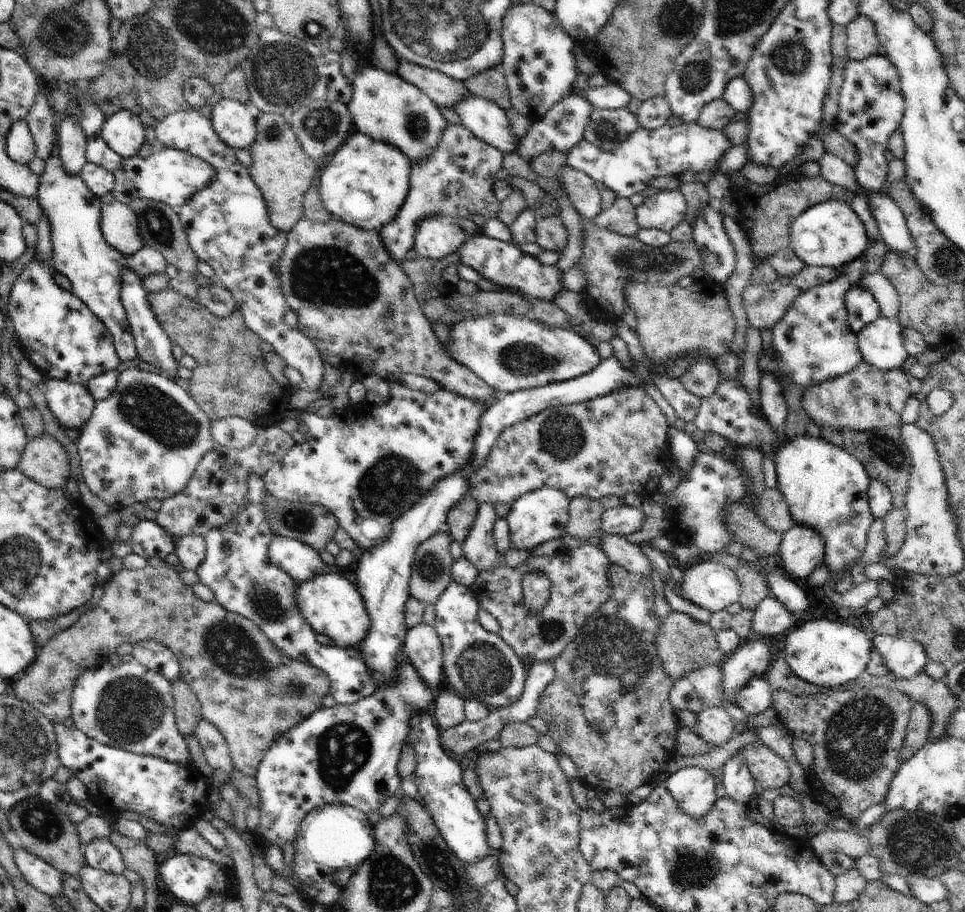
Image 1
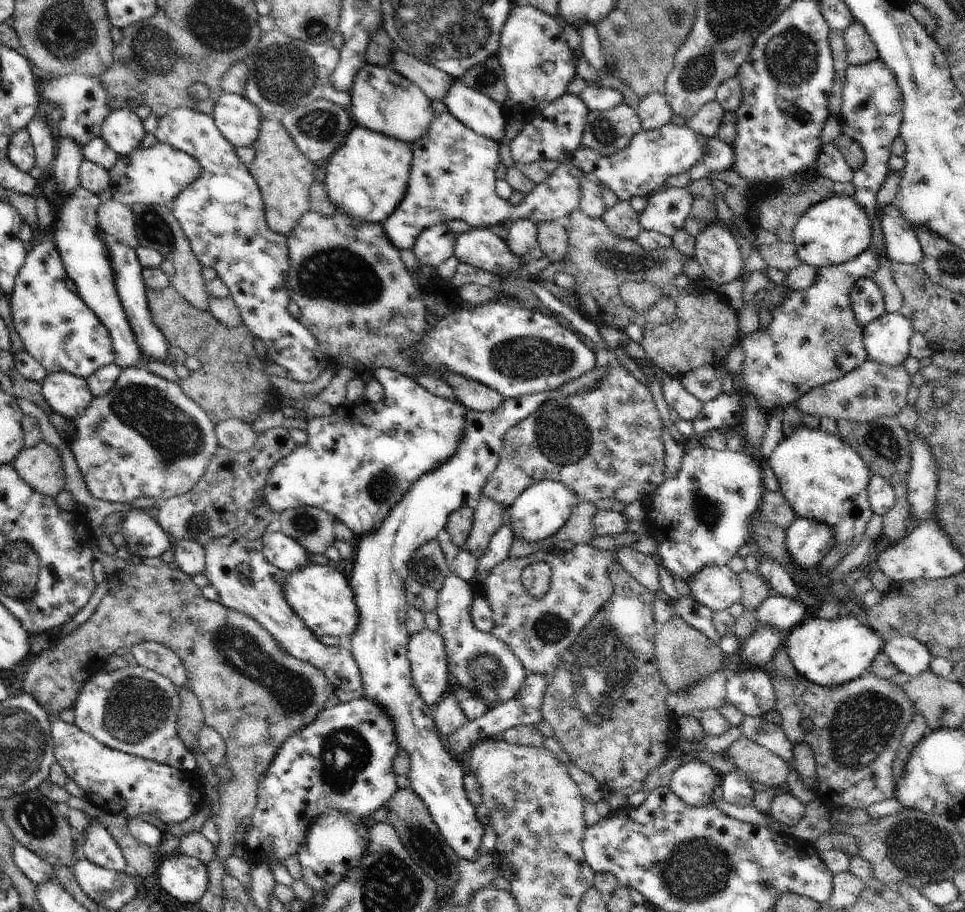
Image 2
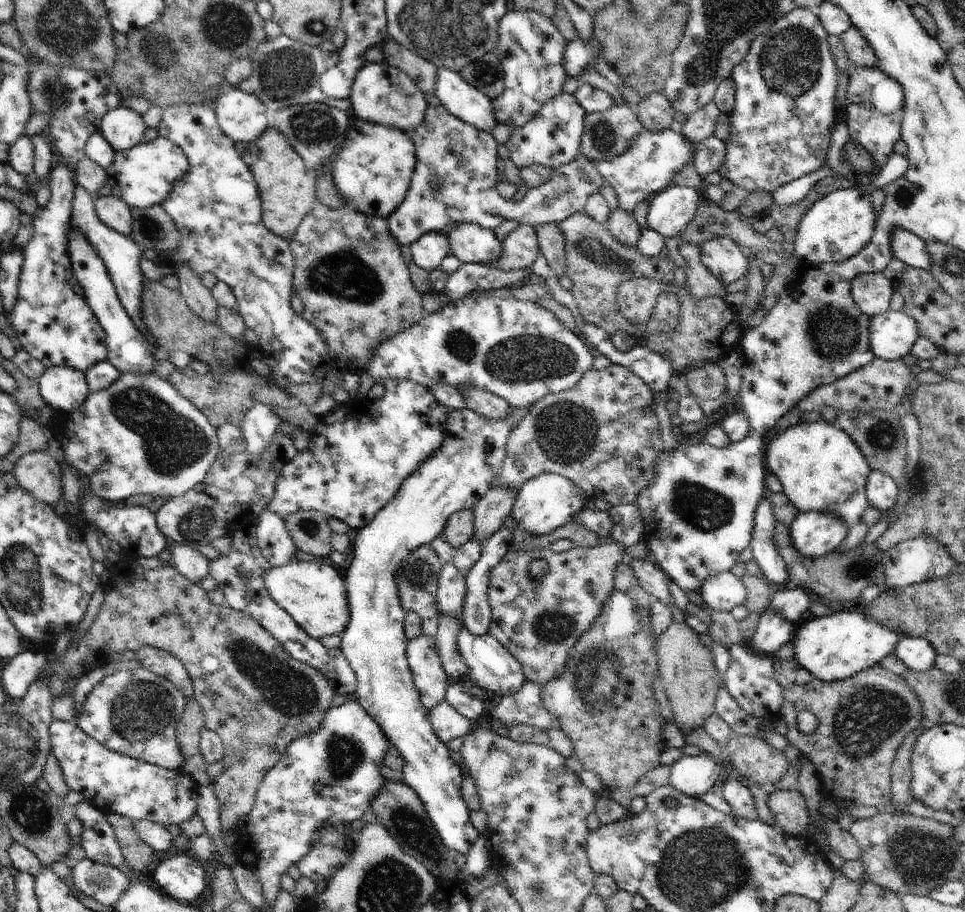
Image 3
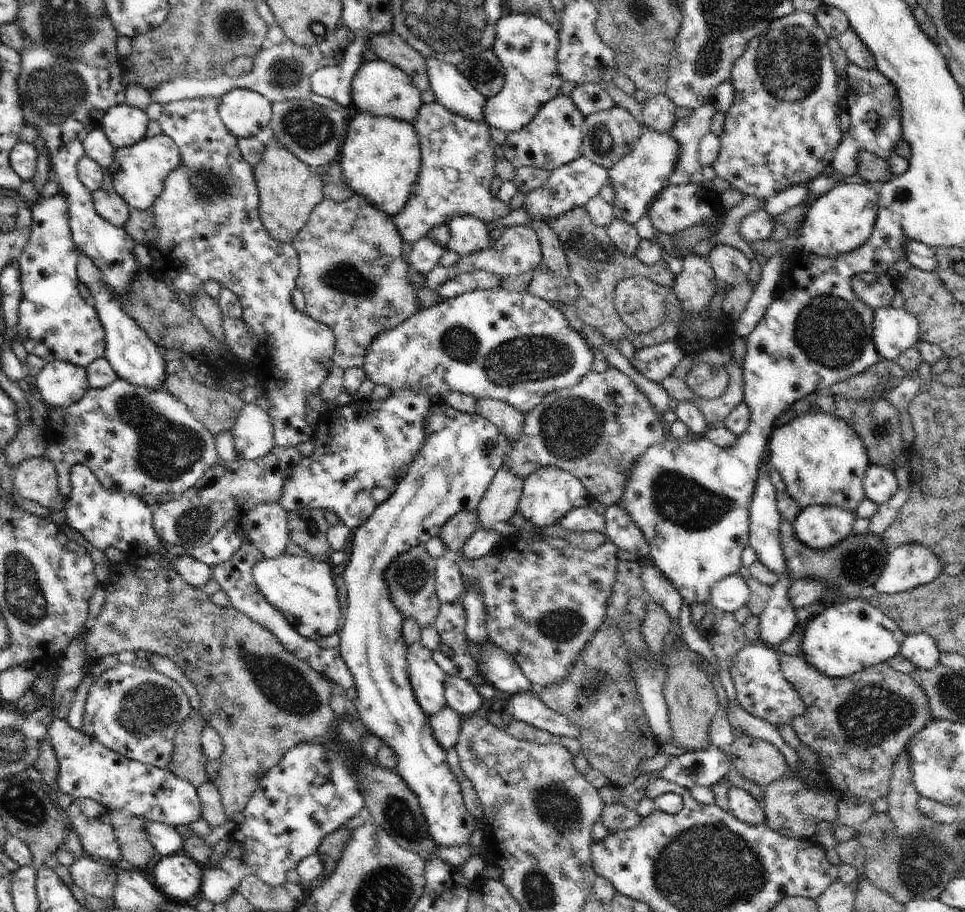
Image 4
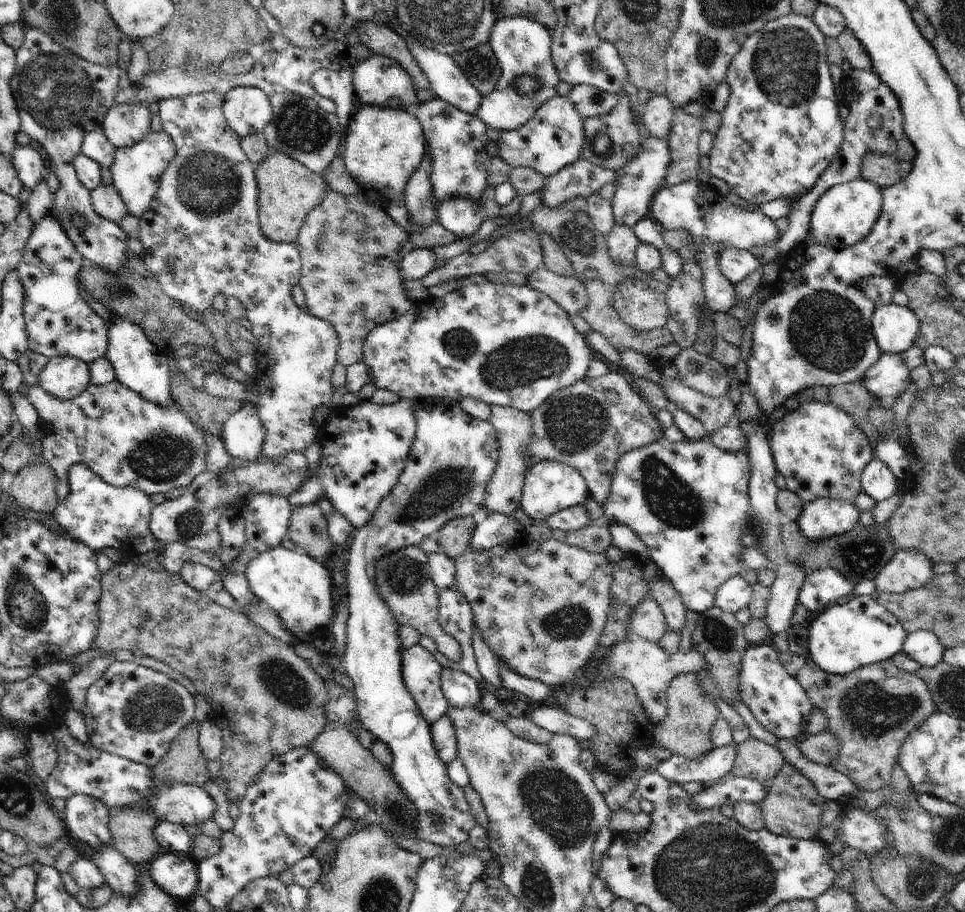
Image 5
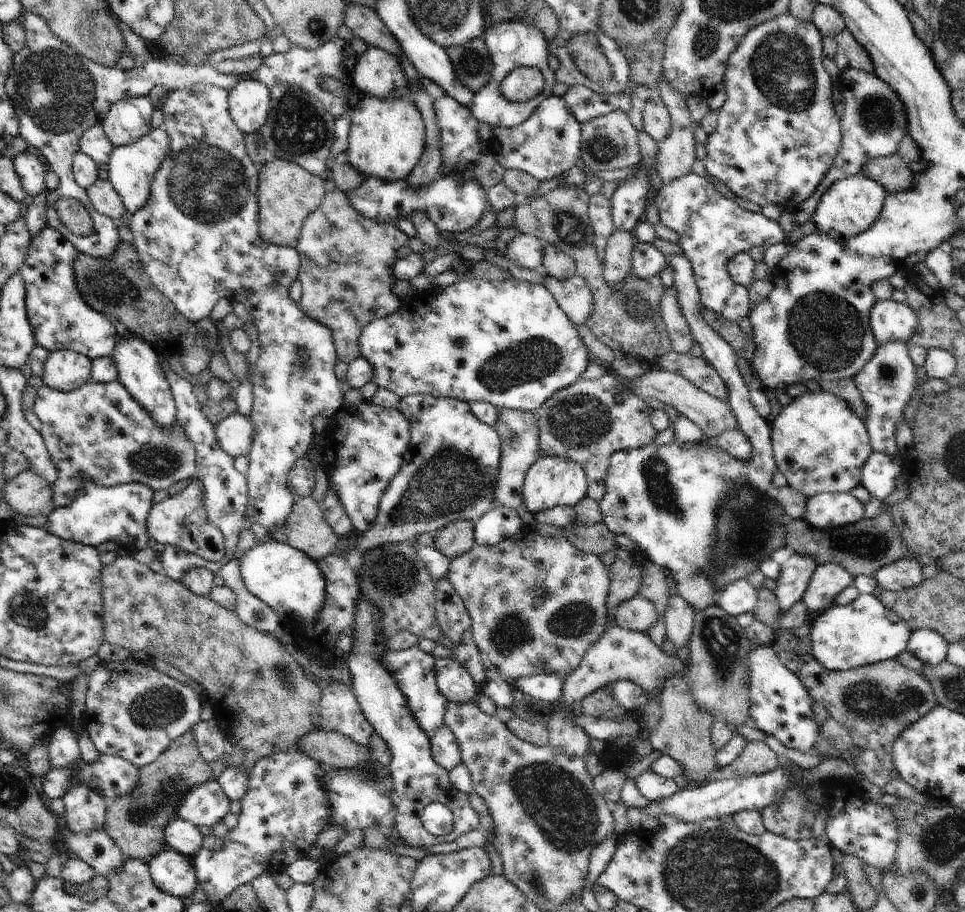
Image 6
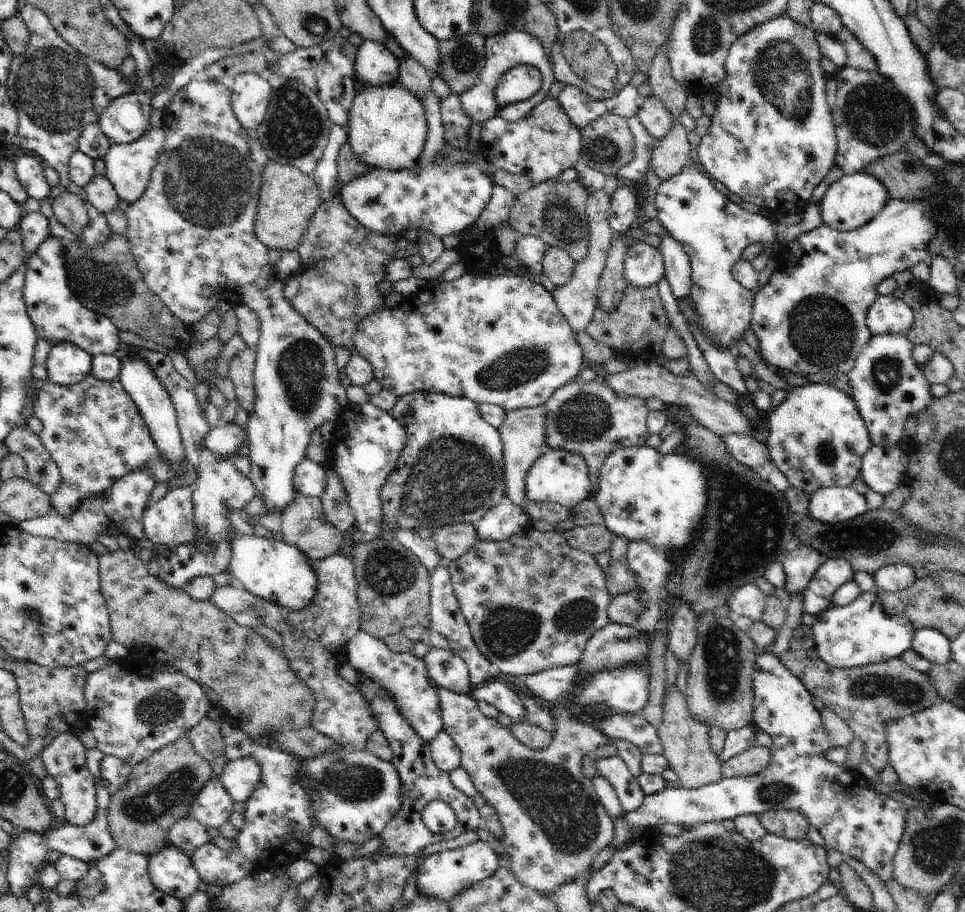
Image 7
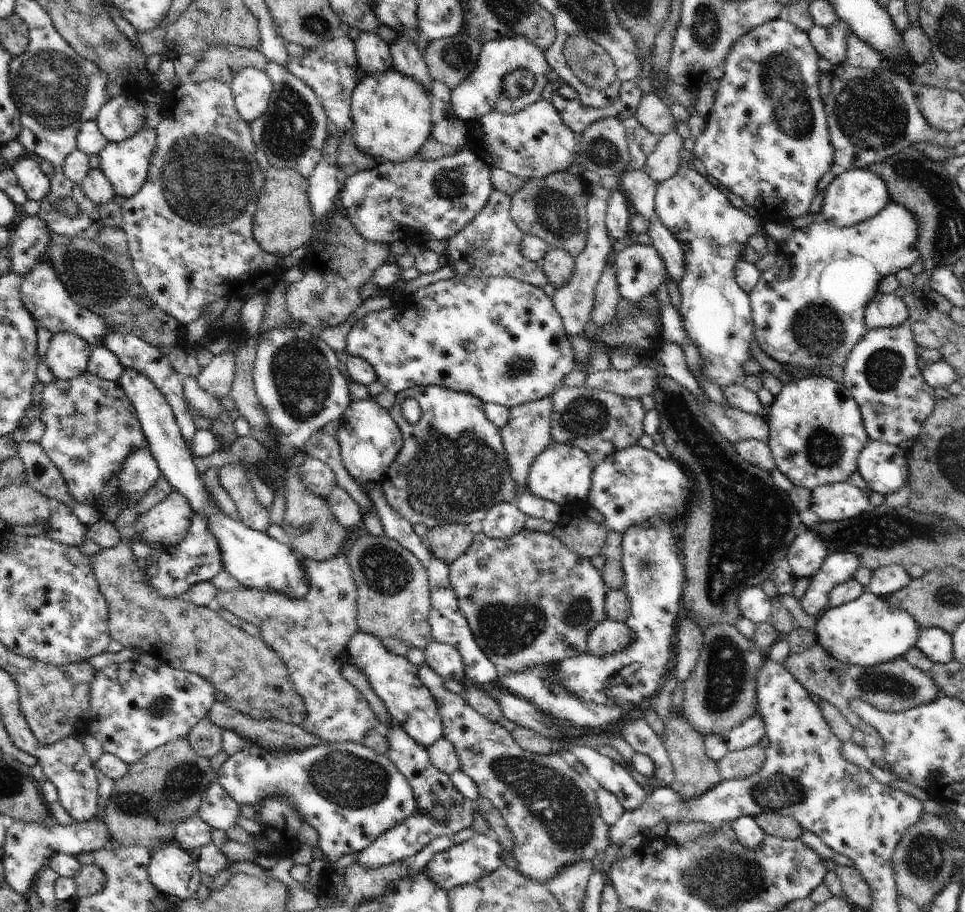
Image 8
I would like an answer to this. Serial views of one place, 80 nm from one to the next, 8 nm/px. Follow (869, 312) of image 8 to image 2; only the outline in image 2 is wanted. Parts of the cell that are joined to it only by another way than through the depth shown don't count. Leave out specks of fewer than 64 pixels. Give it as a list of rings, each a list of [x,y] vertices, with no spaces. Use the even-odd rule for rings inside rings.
[[[884,313],[863,328],[862,340],[868,360],[884,366],[902,365],[909,354],[909,340],[915,330],[902,313]]]

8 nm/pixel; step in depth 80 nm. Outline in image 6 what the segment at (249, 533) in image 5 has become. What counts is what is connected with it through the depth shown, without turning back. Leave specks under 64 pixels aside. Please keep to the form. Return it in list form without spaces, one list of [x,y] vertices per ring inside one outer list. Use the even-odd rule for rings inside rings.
[[[194,84],[190,88],[184,88],[183,90],[176,90],[170,95],[168,99],[164,100],[162,104],[162,111],[164,112],[164,124],[161,128],[166,130],[170,140],[170,152],[168,156],[164,158],[164,162],[160,164],[160,168],[156,170],[154,174],[154,181],[150,188],[150,196],[146,200],[146,204],[132,214],[132,220],[130,220],[130,230],[134,236],[134,248],[138,252],[138,258],[142,262],[143,270],[146,272],[146,276],[150,278],[152,286],[162,292],[170,302],[172,302],[176,308],[176,311],[190,320],[192,323],[198,323],[199,320],[210,317],[210,314],[214,308],[214,305],[220,300],[220,298],[226,298],[232,303],[241,303],[247,308],[248,314],[250,314],[250,320],[254,322],[256,330],[258,330],[258,345],[260,349],[260,355],[256,360],[256,368],[254,368],[254,374],[252,374],[252,394],[254,397],[254,405],[252,406],[252,413],[249,415],[252,424],[254,424],[254,440],[252,440],[252,448],[250,448],[250,454],[248,459],[250,461],[250,468],[246,474],[248,482],[248,508],[246,508],[246,516],[248,521],[246,527],[248,527],[254,533],[257,542],[269,542],[273,541],[272,534],[276,530],[284,527],[284,522],[288,518],[288,514],[292,511],[292,506],[296,500],[296,496],[288,490],[288,472],[290,468],[300,460],[304,458],[309,450],[311,443],[314,438],[314,428],[312,426],[313,420],[318,415],[324,414],[324,416],[332,418],[338,410],[346,406],[345,393],[340,389],[340,380],[336,377],[335,366],[337,362],[337,353],[334,346],[334,340],[332,340],[332,330],[328,326],[324,326],[322,322],[316,322],[312,318],[308,318],[302,310],[300,310],[299,304],[290,300],[288,296],[288,290],[292,283],[298,279],[298,272],[301,266],[300,254],[296,251],[295,247],[284,247],[274,246],[274,244],[268,244],[258,236],[258,218],[259,218],[259,201],[258,201],[258,188],[259,188],[259,173],[261,170],[260,165],[254,164],[248,157],[246,151],[246,134],[242,132],[238,126],[234,125],[234,120],[228,112],[228,90],[213,86],[210,84]]]

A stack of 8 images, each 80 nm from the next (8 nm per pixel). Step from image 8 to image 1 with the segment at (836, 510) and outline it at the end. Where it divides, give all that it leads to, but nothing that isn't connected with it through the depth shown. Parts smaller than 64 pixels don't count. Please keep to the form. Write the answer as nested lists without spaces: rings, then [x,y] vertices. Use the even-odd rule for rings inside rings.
[[[795,524],[783,534],[778,563],[790,578],[806,580],[823,565],[824,551],[823,538],[815,530]]]

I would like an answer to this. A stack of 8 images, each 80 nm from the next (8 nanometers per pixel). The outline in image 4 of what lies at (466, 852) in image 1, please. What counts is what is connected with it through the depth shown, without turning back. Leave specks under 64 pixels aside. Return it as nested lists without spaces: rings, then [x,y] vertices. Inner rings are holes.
[[[434,398],[433,408],[430,411],[429,418],[427,419],[427,425],[425,426],[427,441],[422,447],[422,450],[418,453],[418,456],[414,459],[410,470],[406,473],[406,476],[398,483],[396,490],[392,493],[392,496],[385,500],[378,508],[374,511],[374,514],[365,522],[362,523],[361,527],[358,527],[354,530],[354,535],[352,538],[352,552],[347,554],[347,561],[340,568],[340,572],[343,576],[345,586],[346,586],[346,600],[347,608],[344,610],[343,621],[340,626],[338,634],[341,638],[341,643],[339,645],[340,654],[348,667],[348,670],[352,673],[354,677],[355,689],[357,692],[357,700],[355,707],[357,708],[357,713],[363,722],[364,727],[368,727],[371,730],[371,734],[383,740],[384,744],[388,745],[397,756],[398,764],[394,770],[397,770],[397,773],[402,777],[402,780],[410,787],[410,790],[414,792],[416,798],[418,798],[419,805],[421,806],[423,815],[425,816],[426,822],[429,826],[430,834],[434,839],[434,842],[439,846],[460,846],[463,844],[469,844],[470,836],[472,832],[477,828],[475,823],[475,818],[468,812],[466,808],[462,793],[461,793],[461,781],[457,779],[454,775],[454,772],[450,769],[448,765],[448,760],[446,759],[446,751],[442,748],[442,745],[436,740],[434,736],[432,727],[429,723],[429,716],[422,710],[422,707],[418,704],[418,701],[415,697],[415,692],[413,686],[411,685],[409,679],[409,666],[407,661],[407,644],[402,636],[402,627],[403,620],[405,616],[398,610],[397,606],[394,606],[393,600],[391,599],[391,592],[388,586],[388,582],[385,579],[385,570],[388,570],[388,567],[394,562],[401,554],[416,548],[418,545],[425,545],[430,538],[434,538],[441,532],[441,528],[459,511],[476,511],[479,502],[482,500],[483,494],[487,491],[487,488],[490,486],[492,479],[496,476],[496,473],[500,468],[502,468],[505,458],[508,453],[508,442],[502,439],[501,430],[489,420],[486,420],[483,416],[480,416],[480,413],[465,413],[448,406],[440,398]]]

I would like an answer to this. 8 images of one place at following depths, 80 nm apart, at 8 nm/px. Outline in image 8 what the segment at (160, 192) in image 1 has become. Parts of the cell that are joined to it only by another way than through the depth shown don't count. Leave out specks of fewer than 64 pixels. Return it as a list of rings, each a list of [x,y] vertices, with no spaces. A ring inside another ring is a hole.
[[[144,128],[133,137],[125,141],[109,141],[102,149],[100,156],[100,169],[113,186],[116,195],[122,198],[133,197],[144,184],[148,176],[148,169],[157,145],[156,129]]]

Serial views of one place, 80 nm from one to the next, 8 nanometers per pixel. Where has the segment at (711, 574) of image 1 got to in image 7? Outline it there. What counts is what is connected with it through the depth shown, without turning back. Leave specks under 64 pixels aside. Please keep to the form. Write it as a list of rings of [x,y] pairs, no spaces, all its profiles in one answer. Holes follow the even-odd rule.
[[[754,583],[746,584],[728,598],[728,606],[732,614],[748,617],[760,621],[766,606],[766,595]]]

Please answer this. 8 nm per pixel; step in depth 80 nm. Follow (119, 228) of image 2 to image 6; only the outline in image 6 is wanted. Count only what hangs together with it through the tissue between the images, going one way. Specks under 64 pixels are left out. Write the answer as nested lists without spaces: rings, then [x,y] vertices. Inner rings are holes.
[[[96,180],[87,189],[87,196],[92,207],[101,215],[112,218],[115,222],[123,219],[125,208],[109,180]]]

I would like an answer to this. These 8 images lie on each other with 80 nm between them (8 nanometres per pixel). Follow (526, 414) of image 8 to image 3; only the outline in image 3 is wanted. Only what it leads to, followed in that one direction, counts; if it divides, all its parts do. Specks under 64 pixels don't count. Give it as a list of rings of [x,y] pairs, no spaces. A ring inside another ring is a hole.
[[[457,388],[466,402],[466,408],[478,413],[485,419],[503,419],[509,415],[511,406],[504,398],[487,390]],[[491,486],[472,508],[474,513],[473,539],[483,545],[498,529],[504,526],[506,517],[512,512],[517,494],[511,489]]]

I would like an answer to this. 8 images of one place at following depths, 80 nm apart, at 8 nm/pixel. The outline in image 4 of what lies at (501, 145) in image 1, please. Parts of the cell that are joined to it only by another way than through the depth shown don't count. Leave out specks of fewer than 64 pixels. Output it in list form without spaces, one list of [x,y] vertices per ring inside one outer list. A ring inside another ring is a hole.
[[[424,58],[427,60],[430,89],[436,102],[462,118],[484,123],[487,98],[455,66],[433,58]]]

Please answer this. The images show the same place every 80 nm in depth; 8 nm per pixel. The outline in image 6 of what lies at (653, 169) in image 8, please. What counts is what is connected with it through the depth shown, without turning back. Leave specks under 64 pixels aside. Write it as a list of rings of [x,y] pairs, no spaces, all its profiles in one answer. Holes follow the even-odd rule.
[[[662,74],[660,82],[658,82],[659,97],[664,102],[665,106],[672,111],[672,121],[670,133],[668,137],[659,144],[658,153],[656,154],[656,170],[658,171],[658,177],[664,184],[670,184],[674,180],[685,176],[692,170],[692,164],[696,160],[695,148],[696,140],[694,136],[694,130],[696,130],[696,124],[690,117],[690,112],[687,108],[686,98],[682,98],[682,94],[678,90],[674,90],[670,86],[670,82],[666,82],[666,76]]]

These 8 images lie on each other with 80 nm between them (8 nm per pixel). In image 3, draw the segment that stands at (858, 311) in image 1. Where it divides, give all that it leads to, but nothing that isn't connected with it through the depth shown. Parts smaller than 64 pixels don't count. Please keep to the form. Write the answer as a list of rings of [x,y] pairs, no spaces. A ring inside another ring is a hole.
[[[860,273],[851,284],[856,306],[871,319],[889,309],[892,293],[892,281],[882,273]]]

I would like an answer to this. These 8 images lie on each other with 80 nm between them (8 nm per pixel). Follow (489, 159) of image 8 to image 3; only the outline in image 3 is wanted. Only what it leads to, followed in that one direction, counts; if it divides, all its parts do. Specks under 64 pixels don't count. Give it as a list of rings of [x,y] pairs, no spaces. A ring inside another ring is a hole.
[[[560,93],[548,101],[530,122],[513,131],[505,144],[509,159],[520,169],[539,164],[554,170],[572,162],[580,154],[586,113],[573,94]]]

